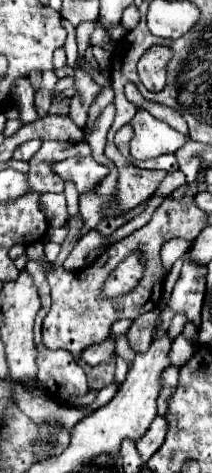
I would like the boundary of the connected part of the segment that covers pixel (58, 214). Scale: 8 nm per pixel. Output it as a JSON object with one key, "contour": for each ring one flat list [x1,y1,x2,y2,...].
{"contour":[[44,193,40,195,40,203,44,213,48,215,50,227,62,227,68,221,68,211,66,211,66,197,62,193]]}

